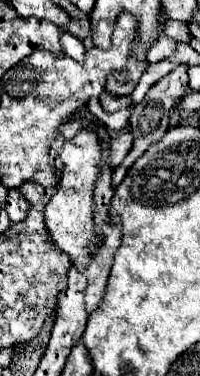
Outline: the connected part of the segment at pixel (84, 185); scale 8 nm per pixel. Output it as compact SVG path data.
M79 130L79 134L73 140L67 140L59 152L63 160L63 174L57 192L51 196L47 208L45 208L45 224L49 234L53 236L53 244L67 252L73 260L73 264L83 270L89 266L89 254L95 246L99 246L103 240L95 232L95 182L99 178L99 162L103 158L103 148L99 146L99 136L93 130Z

